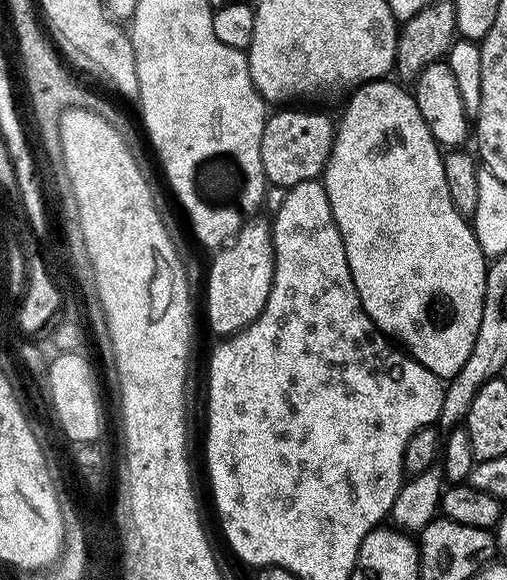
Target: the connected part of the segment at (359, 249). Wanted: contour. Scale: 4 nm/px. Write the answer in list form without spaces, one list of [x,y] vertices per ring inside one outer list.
[[[381,79],[366,81],[351,90],[347,98],[349,101],[344,105],[344,114],[336,121],[336,138],[332,144],[330,159],[322,174],[322,184],[330,199],[330,211],[334,215],[334,223],[338,223],[338,231],[346,247],[346,263],[350,267],[350,275],[354,279],[354,287],[358,291],[366,315],[370,315],[370,319],[384,334],[399,342],[415,361],[422,363],[422,367],[430,370],[435,377],[450,379],[458,375],[462,367],[466,367],[466,359],[470,359],[474,339],[478,339],[478,323],[482,323],[482,303],[486,295],[489,262],[478,243],[475,228],[460,214],[458,207],[454,207],[454,199],[450,199],[450,187],[446,187],[441,146],[437,145],[430,135],[430,127],[426,127],[426,119],[422,119],[422,111],[418,111],[415,96],[409,90],[407,93],[403,89],[405,88],[403,84],[397,84],[395,85],[392,79]]]

